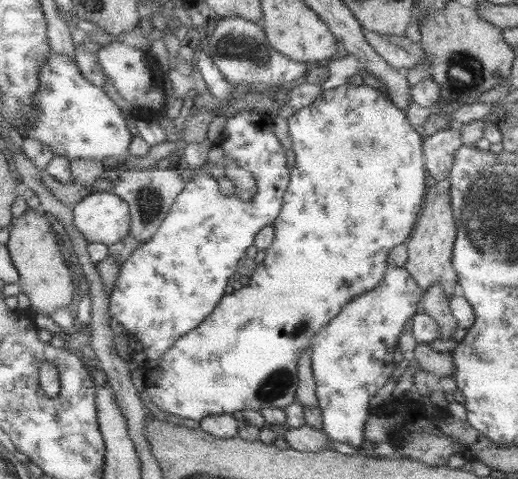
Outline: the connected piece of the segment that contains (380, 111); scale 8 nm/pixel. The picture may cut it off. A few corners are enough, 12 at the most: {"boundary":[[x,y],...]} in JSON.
{"boundary":[[348,82],[289,118],[276,241],[156,360],[162,411],[297,401],[427,202],[426,136]]}

